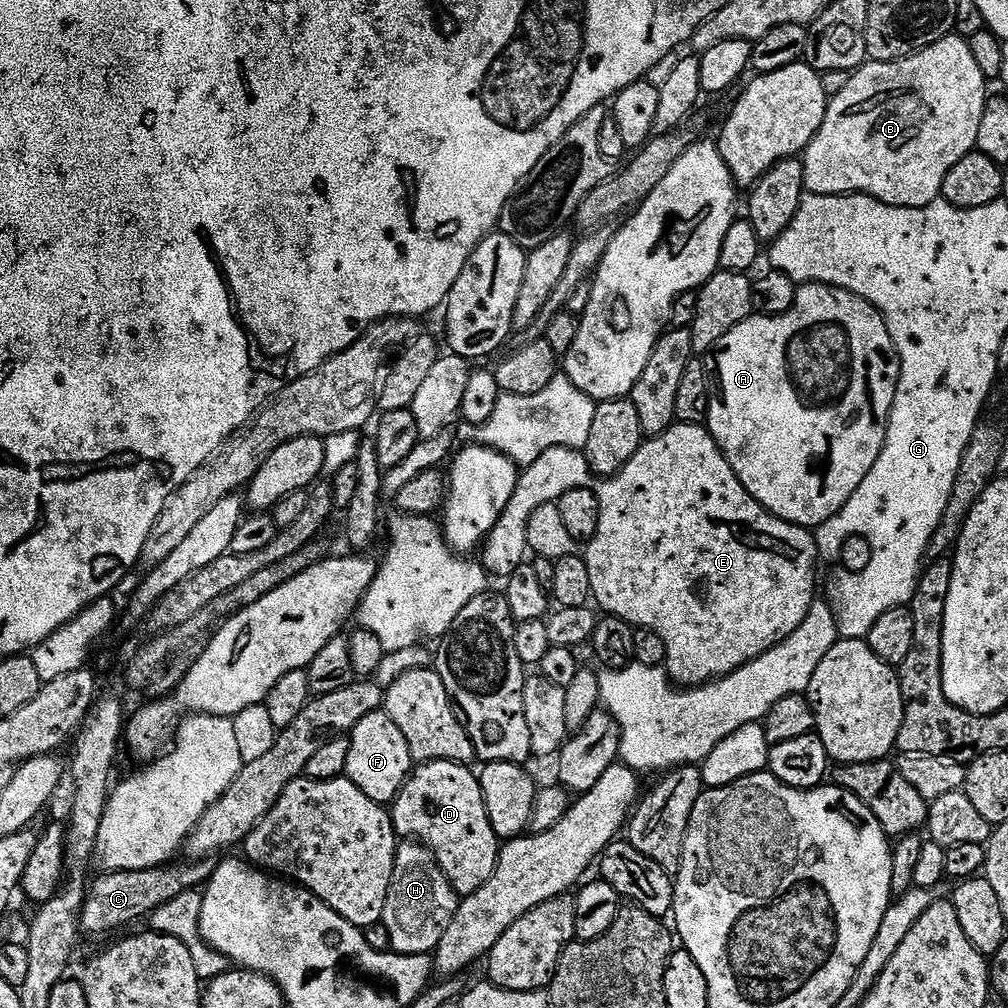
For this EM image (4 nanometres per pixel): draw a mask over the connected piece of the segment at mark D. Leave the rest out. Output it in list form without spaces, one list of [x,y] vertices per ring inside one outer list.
[[[435,760],[429,764],[422,764],[413,767],[411,776],[408,777],[408,781],[402,786],[402,790],[396,799],[392,801],[390,805],[390,811],[392,813],[392,824],[395,826],[397,833],[404,838],[412,838],[415,832],[420,832],[419,839],[433,852],[436,856],[438,866],[442,866],[442,870],[446,874],[446,878],[452,884],[452,889],[455,890],[456,895],[463,898],[474,894],[478,890],[482,890],[482,886],[486,886],[486,882],[490,882],[490,874],[494,874],[496,869],[496,863],[500,857],[500,849],[502,847],[502,841],[500,837],[494,834],[494,826],[490,826],[490,818],[486,814],[486,802],[484,801],[484,795],[480,789],[480,777],[473,769],[466,764],[455,764],[454,762],[446,762],[445,760]]]

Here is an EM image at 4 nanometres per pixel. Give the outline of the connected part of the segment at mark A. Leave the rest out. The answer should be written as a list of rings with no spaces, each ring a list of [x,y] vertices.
[[[802,284],[797,287],[794,306],[781,316],[746,317],[730,334],[726,334],[710,353],[710,391],[708,393],[708,418],[706,427],[714,442],[722,450],[726,462],[734,470],[738,482],[746,486],[746,490],[764,509],[778,518],[791,524],[797,524],[809,530],[815,530],[834,518],[850,502],[850,494],[862,486],[862,478],[870,474],[874,462],[878,462],[878,454],[882,454],[882,446],[886,442],[886,430],[890,410],[894,406],[894,394],[900,381],[900,356],[896,352],[894,342],[890,338],[888,323],[884,315],[870,302],[858,298],[841,288],[829,284]]]

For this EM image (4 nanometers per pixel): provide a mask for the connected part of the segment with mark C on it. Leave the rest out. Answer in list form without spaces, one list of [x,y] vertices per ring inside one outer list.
[[[176,862],[160,865],[159,868],[140,868],[122,872],[108,870],[86,888],[84,904],[80,907],[80,927],[85,933],[100,936],[103,932],[116,932],[135,920],[148,918],[166,902],[192,889],[208,883],[213,865],[208,862]]]

